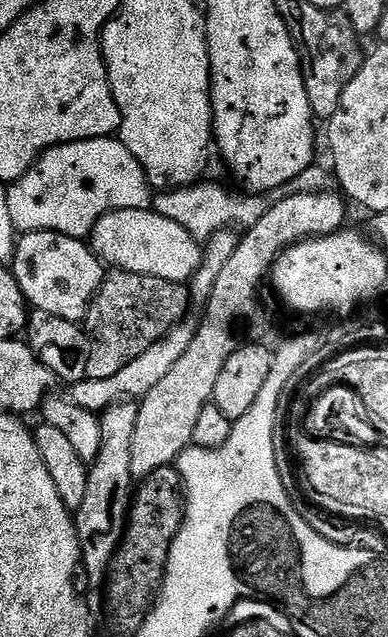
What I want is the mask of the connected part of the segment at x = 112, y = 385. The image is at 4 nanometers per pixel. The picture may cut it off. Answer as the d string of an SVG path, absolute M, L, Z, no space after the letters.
M187 317L181 323L177 323L164 338L156 341L156 345L144 349L144 353L140 353L136 361L124 365L120 373L99 379L85 378L73 384L68 391L69 398L73 399L76 405L95 413L107 411L109 407L117 403L142 400L152 389L156 389L156 385L160 385L160 381L164 381L164 377L168 377L168 373L172 373L172 365L176 365L176 361L180 361L180 357L188 353L188 345L192 345L194 334L199 328L199 324L193 323L192 319Z

